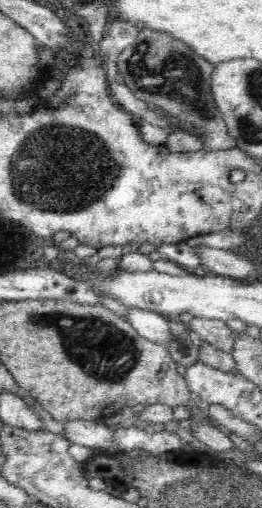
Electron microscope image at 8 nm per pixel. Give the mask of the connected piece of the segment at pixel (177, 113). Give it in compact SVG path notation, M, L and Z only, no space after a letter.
M145 25L140 36L134 40L134 44L123 50L121 56L116 59L116 66L124 78L124 84L130 87L138 99L153 104L155 108L162 110L164 115L175 120L177 125L179 122L184 122L188 128L204 131L203 138L208 138L208 150L228 150L236 147L236 141L228 133L227 124L221 118L217 104L213 102L211 96L208 82L214 66L208 60L204 60L200 54L196 54L182 39L174 37L168 31L158 31Z

